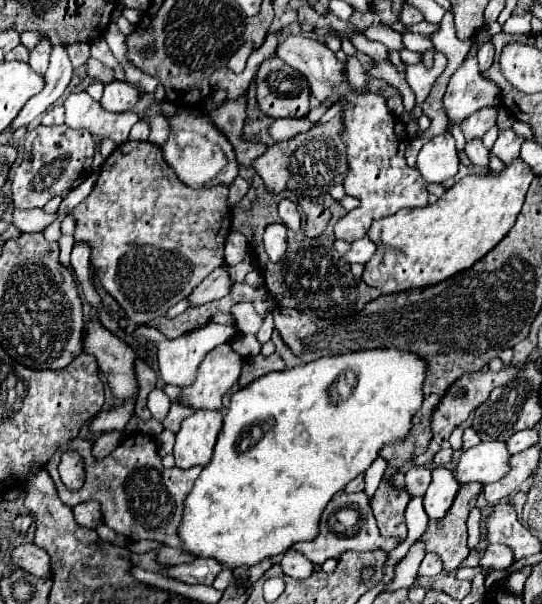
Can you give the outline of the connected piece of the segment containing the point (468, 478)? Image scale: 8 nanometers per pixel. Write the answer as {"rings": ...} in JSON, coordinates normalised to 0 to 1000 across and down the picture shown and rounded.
{"rings":[[[886,732],[849,752],[834,785],[849,805],[867,798],[904,801],[934,785],[937,758],[941,752],[930,732]]]}

